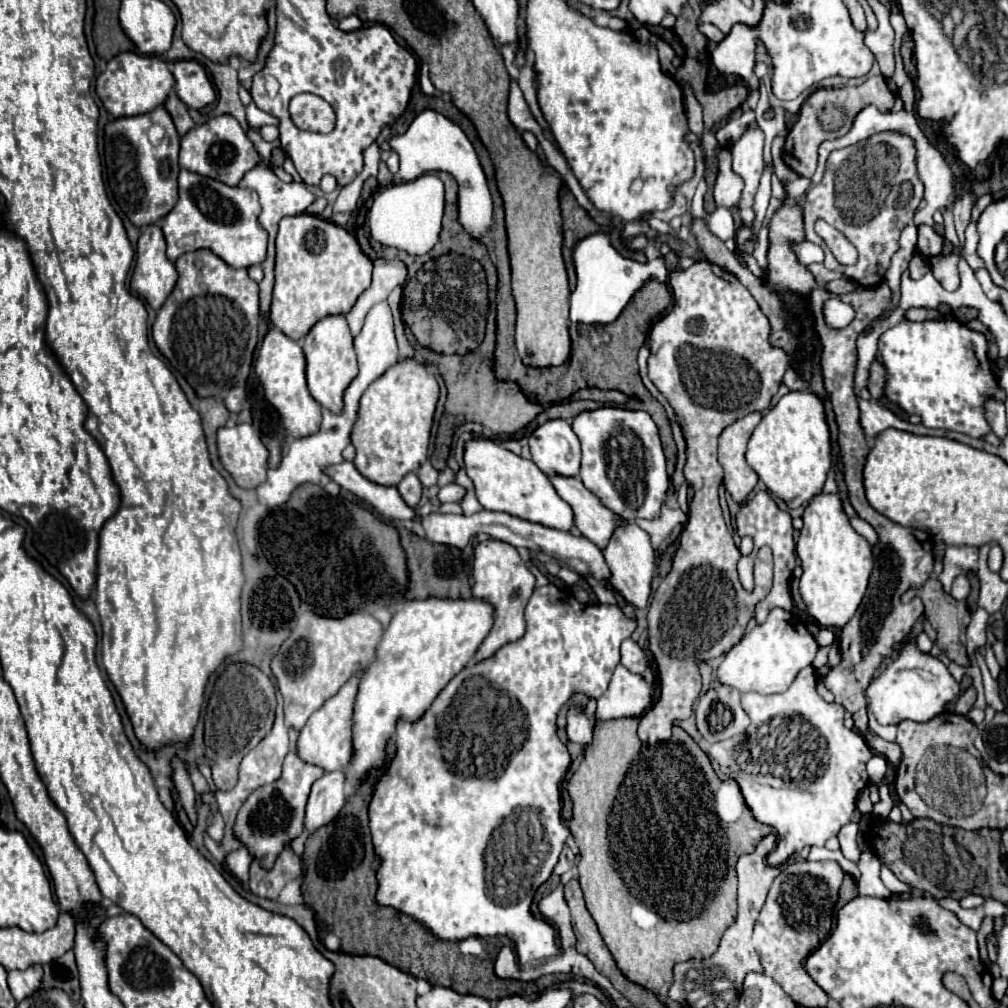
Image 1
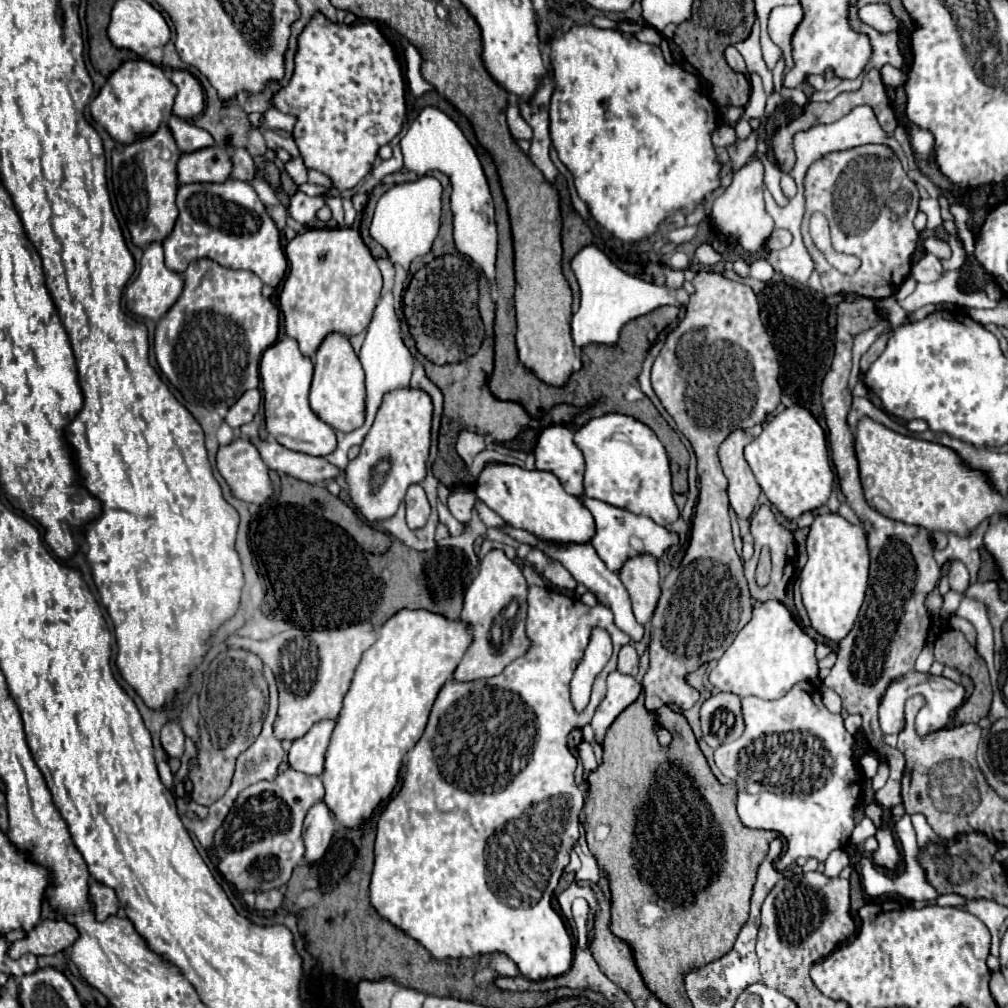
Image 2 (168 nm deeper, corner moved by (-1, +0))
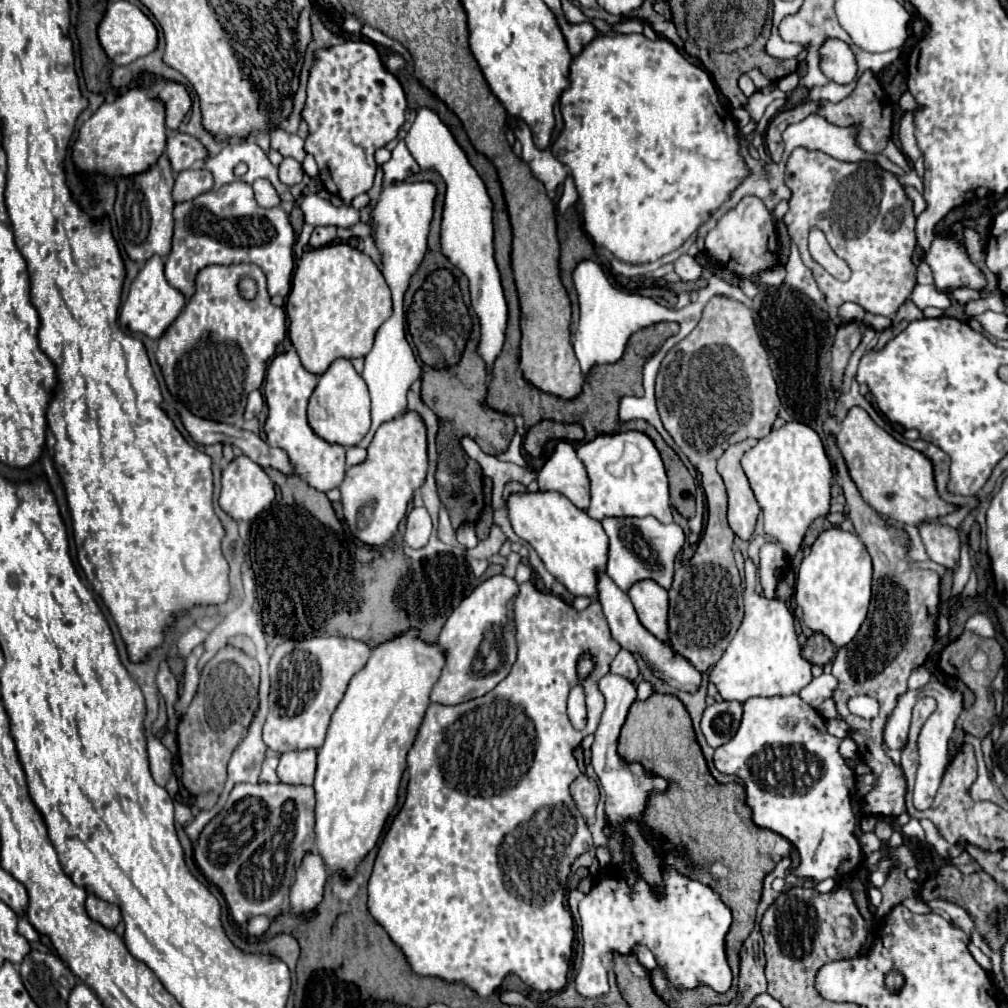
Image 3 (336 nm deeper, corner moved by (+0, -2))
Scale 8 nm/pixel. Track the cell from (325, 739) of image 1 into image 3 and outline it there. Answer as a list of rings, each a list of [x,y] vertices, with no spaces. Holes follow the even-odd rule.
[[[314,750],[286,752],[280,756],[278,778],[284,784],[312,786],[314,772],[316,772],[316,752]]]

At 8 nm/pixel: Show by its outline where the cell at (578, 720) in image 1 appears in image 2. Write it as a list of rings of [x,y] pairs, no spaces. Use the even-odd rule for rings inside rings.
[[[581,740],[581,742],[579,742],[579,746],[577,746],[577,750],[579,750],[579,758],[581,758],[581,762],[583,762],[583,768],[585,768],[585,778],[587,778],[587,774],[589,774],[591,770],[595,770],[595,766],[597,766],[593,746],[591,746],[589,742]]]

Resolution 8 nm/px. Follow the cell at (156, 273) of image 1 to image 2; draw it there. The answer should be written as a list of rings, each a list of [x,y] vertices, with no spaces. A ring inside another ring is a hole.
[[[151,242],[145,246],[143,250],[143,258],[141,258],[141,266],[139,266],[139,276],[127,286],[125,296],[127,296],[127,308],[143,318],[151,318],[151,320],[159,320],[173,304],[175,298],[179,298],[183,290],[183,276],[179,276],[177,272],[169,270],[163,262],[163,246],[161,242]]]

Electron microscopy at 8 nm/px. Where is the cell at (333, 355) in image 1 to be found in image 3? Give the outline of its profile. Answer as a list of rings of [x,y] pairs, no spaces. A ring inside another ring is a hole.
[[[336,360],[320,378],[308,404],[308,422],[316,436],[330,444],[358,446],[370,430],[370,398],[366,382],[356,374],[350,360]]]

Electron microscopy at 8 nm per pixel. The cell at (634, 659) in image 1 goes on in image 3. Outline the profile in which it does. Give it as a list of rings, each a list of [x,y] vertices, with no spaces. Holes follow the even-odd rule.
[[[620,650],[618,656],[614,658],[614,662],[610,664],[610,674],[618,674],[618,676],[624,676],[630,682],[634,682],[638,678],[638,666],[636,666],[634,656],[626,650]]]

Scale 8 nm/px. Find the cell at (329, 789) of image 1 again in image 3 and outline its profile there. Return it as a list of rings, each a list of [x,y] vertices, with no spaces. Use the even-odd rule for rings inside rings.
[[[310,852],[298,868],[298,876],[294,888],[290,888],[290,912],[296,916],[308,914],[322,902],[324,884],[326,884],[326,868],[318,852]]]

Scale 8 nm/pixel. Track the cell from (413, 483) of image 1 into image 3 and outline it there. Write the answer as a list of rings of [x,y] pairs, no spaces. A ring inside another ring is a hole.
[[[412,508],[406,518],[406,532],[404,542],[410,548],[424,548],[428,544],[432,532],[432,520],[426,508]]]

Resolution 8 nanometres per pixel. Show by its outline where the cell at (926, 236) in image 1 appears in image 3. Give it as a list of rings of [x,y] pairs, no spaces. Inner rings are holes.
[[[936,235],[926,254],[926,264],[932,270],[934,286],[944,294],[962,286],[978,292],[986,288],[984,274],[972,264],[964,244],[952,236]]]

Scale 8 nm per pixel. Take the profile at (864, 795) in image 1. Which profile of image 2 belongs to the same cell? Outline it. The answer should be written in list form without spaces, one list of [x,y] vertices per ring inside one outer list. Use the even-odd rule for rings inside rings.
[[[872,802],[869,805],[865,806],[864,812],[865,815],[873,821],[877,828],[881,827],[883,823],[882,822],[883,809],[878,803]]]

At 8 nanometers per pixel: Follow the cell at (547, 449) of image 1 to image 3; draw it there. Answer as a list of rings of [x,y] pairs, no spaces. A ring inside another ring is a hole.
[[[570,442],[556,444],[554,454],[538,474],[538,486],[542,492],[554,490],[566,496],[580,510],[586,510],[590,504],[590,482],[586,468],[582,468],[582,462]]]

